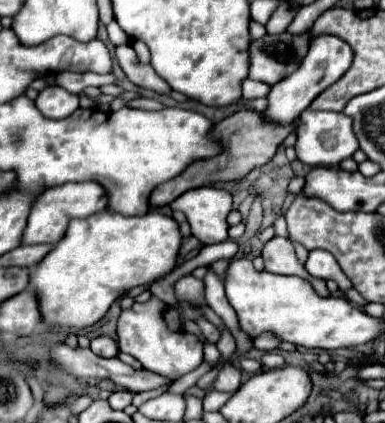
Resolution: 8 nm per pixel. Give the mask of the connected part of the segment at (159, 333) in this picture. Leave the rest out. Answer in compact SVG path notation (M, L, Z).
M152 297L146 303L134 303L130 309L122 311L118 319L118 347L122 353L136 357L144 369L158 375L178 379L194 371L202 361L202 343L190 333L172 333L164 323L164 303Z

